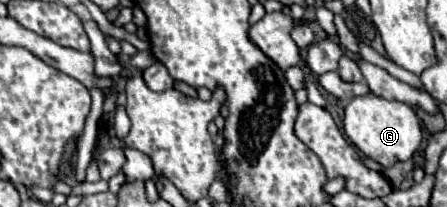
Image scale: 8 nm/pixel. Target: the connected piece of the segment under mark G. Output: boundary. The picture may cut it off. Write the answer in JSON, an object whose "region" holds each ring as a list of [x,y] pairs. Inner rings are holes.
{"region":[[[376,94],[358,96],[346,106],[344,132],[362,154],[382,168],[390,168],[400,160],[410,160],[422,142],[422,124],[416,112],[404,102],[390,102]]]}

